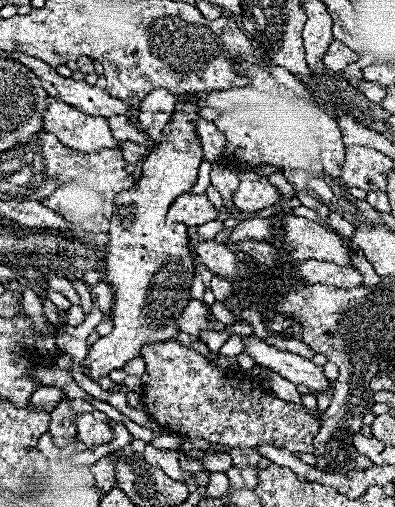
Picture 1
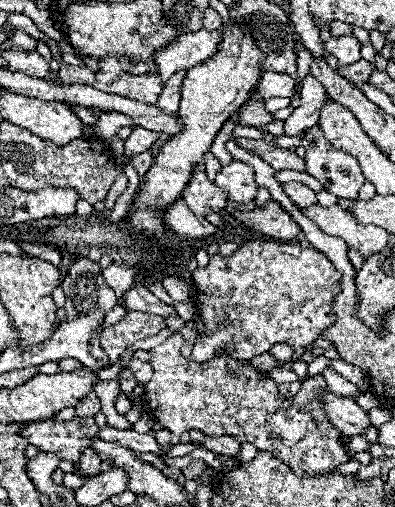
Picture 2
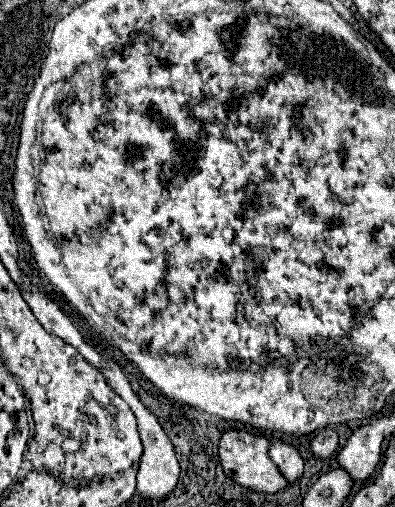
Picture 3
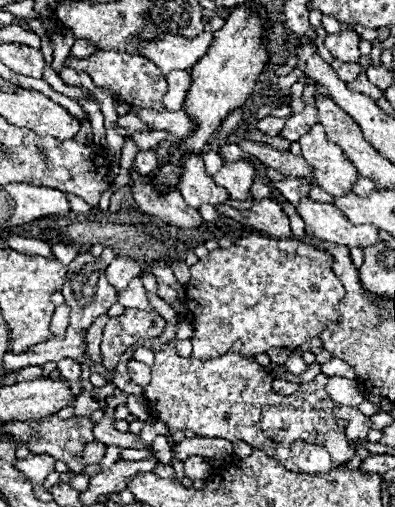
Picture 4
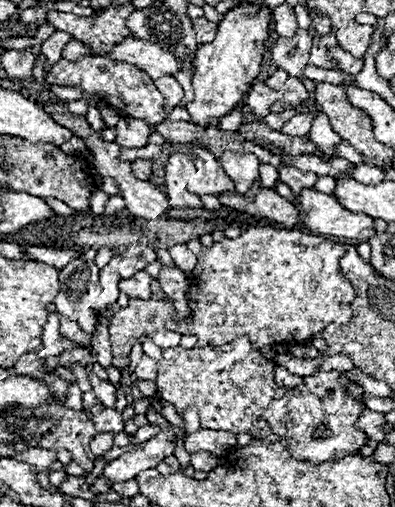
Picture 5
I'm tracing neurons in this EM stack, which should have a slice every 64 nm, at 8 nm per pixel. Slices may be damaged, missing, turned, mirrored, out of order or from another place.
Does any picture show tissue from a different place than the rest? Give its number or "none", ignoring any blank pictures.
3

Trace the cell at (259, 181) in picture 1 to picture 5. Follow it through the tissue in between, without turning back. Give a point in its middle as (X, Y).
(243, 168)

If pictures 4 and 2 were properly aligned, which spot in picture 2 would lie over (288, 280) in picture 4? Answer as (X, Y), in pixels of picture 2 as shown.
(288, 280)

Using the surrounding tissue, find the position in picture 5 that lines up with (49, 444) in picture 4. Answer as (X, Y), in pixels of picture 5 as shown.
(57, 437)

